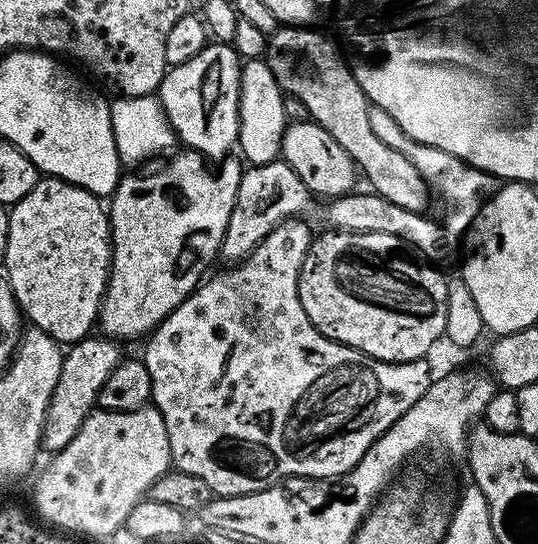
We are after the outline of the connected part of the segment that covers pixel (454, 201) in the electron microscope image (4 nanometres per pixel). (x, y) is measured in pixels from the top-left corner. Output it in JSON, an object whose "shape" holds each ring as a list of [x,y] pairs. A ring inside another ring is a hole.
{"shape":[[[371,106],[368,113],[368,125],[372,133],[376,133],[380,141],[384,141],[384,145],[396,149],[396,153],[404,153],[404,157],[408,157],[408,161],[412,161],[412,165],[420,169],[431,192],[437,198],[439,195],[450,206],[450,212],[447,213],[446,219],[444,218],[445,226],[455,233],[461,233],[462,230],[465,232],[473,224],[474,218],[478,216],[478,210],[482,208],[484,200],[494,194],[496,190],[494,176],[486,171],[468,166],[464,161],[460,161],[460,157],[452,153],[444,153],[444,149],[436,149],[432,145],[412,141],[412,137],[408,137],[408,133],[404,133],[404,129],[400,129],[400,125],[396,125],[396,121],[392,121],[388,113],[384,113],[384,109]]]}

